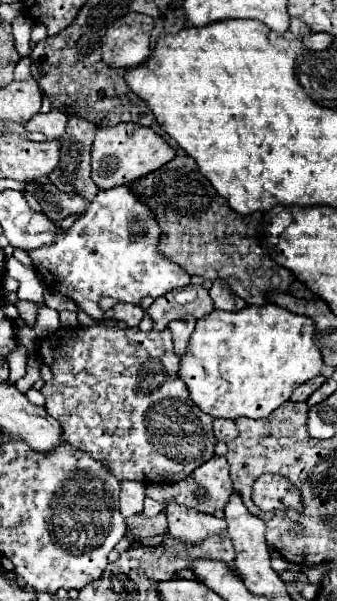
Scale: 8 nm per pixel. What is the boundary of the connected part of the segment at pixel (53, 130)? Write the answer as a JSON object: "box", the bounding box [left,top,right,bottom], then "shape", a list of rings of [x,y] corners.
{"box":[25,110,67,140],"shape":[[[51,110],[47,114],[35,114],[35,118],[31,118],[31,122],[25,126],[25,130],[29,132],[43,132],[47,136],[47,140],[57,140],[65,134],[65,126],[67,126],[67,116],[59,110]]]}

